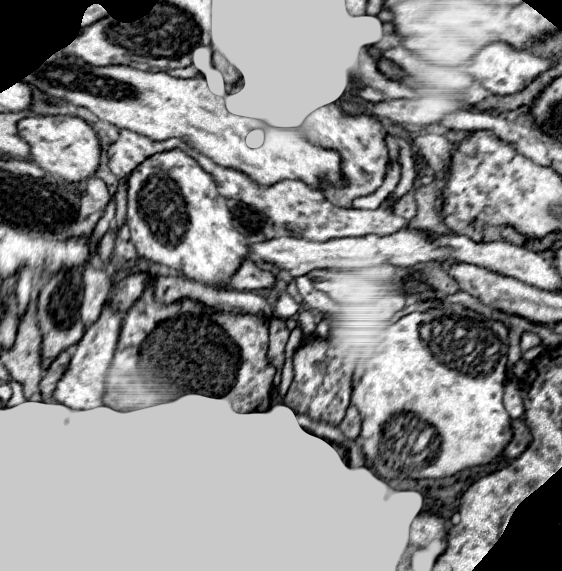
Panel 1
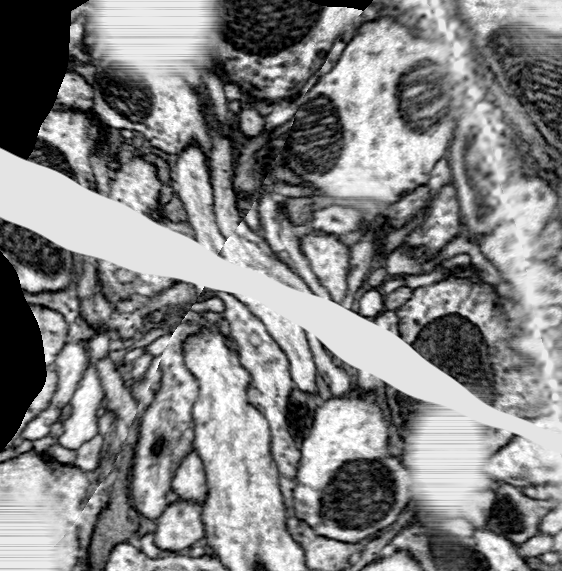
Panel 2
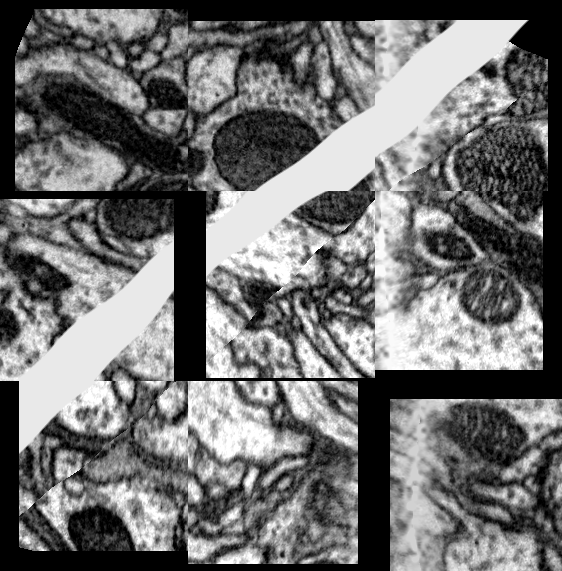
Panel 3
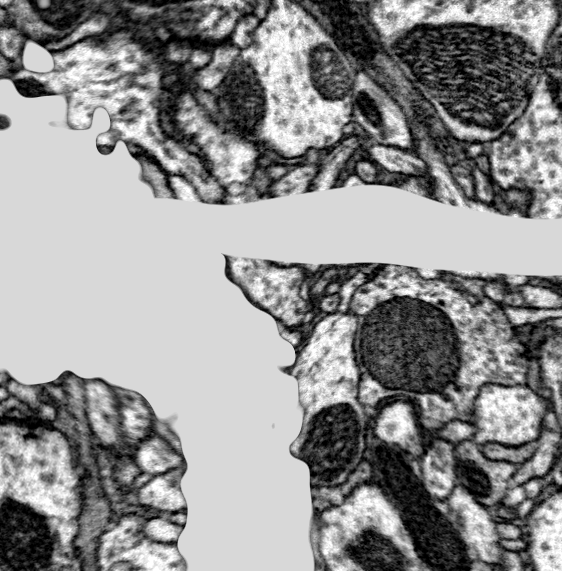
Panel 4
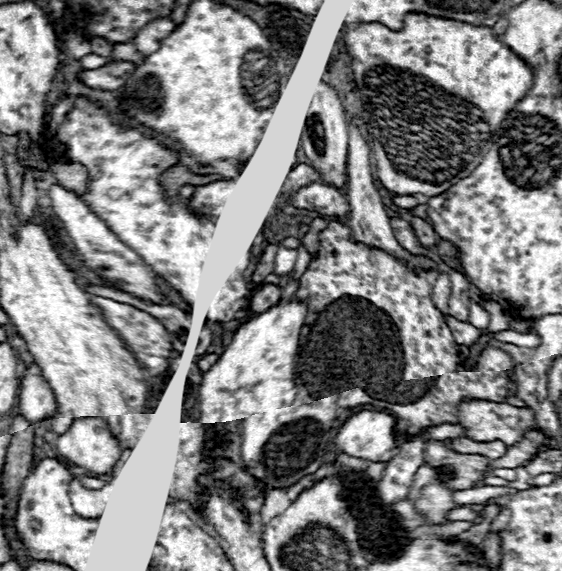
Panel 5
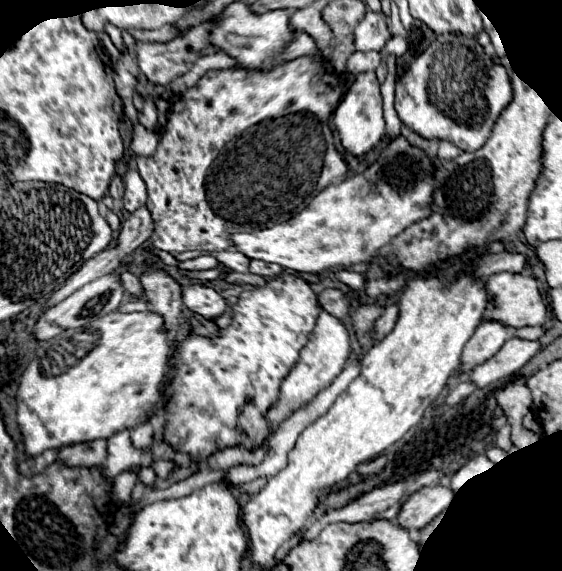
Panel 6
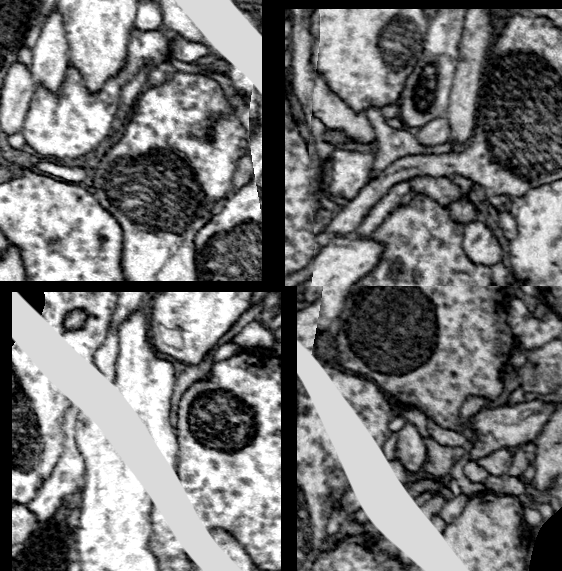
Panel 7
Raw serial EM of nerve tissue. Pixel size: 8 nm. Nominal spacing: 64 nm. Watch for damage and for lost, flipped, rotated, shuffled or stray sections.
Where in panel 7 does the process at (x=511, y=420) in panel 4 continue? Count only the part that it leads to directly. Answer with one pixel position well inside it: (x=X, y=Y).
(x=501, y=428)

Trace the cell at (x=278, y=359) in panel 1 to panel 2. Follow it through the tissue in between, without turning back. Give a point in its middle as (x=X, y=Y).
(x=392, y=301)

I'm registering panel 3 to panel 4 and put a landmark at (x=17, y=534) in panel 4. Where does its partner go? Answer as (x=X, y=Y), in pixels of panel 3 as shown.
(x=105, y=544)

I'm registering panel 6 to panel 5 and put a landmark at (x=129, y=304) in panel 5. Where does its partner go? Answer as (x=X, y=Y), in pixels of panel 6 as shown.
(x=350, y=339)

